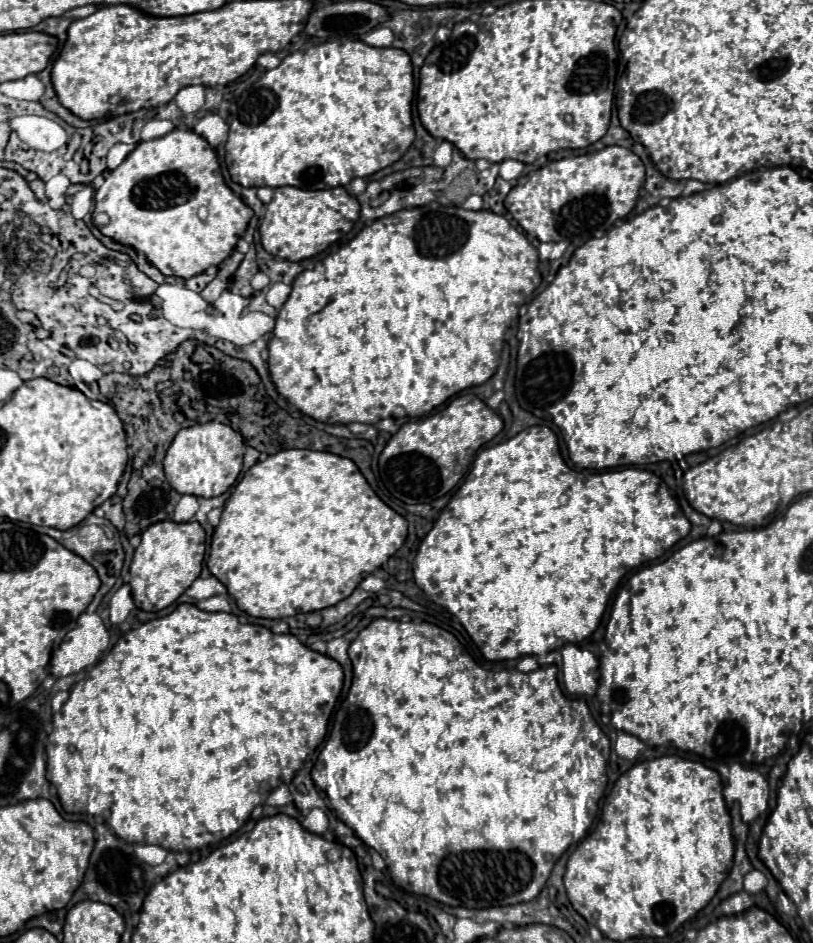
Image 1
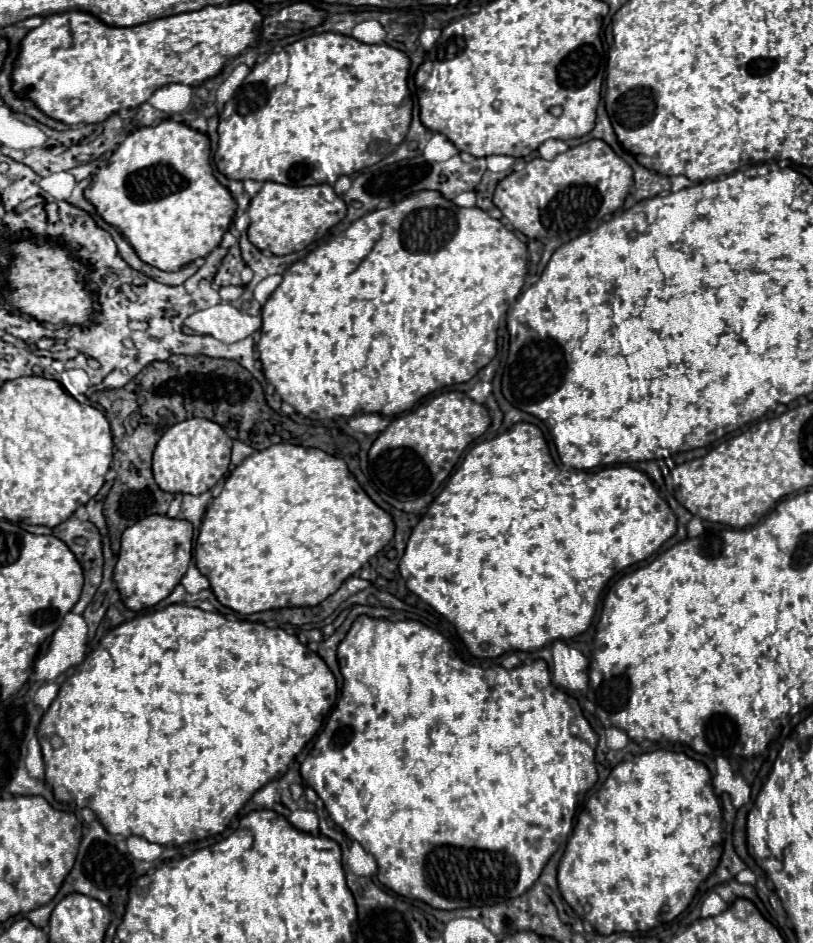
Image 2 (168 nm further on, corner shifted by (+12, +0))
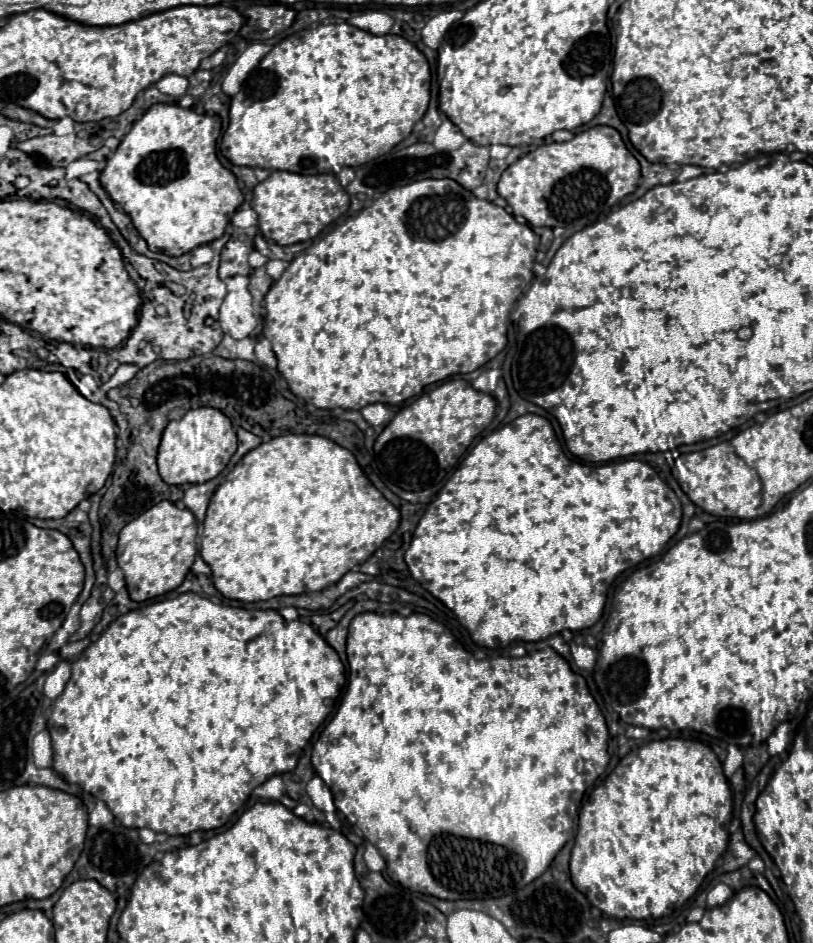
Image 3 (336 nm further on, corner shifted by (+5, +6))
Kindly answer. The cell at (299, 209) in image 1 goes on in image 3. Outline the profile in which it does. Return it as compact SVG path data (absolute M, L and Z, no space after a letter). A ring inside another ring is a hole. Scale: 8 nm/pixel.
M275 170L269 174L267 180L255 186L251 208L259 216L261 234L267 240L273 240L281 246L289 246L315 238L325 226L345 214L349 208L349 194L339 184L335 174L303 176Z

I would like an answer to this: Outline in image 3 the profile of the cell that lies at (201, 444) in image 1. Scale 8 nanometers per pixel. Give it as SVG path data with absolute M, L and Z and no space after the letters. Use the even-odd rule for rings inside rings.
M215 408L189 410L181 420L167 424L159 446L159 474L167 484L203 484L219 476L237 450L237 434L223 412Z

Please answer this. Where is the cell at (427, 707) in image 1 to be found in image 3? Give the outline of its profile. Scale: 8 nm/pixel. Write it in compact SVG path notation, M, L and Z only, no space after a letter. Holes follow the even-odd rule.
M363 612L355 616L351 620L347 636L347 658L349 658L347 692L341 698L335 716L323 728L319 740L315 742L311 764L317 776L323 782L327 782L327 786L331 788L337 810L343 812L351 824L357 824L365 832L365 838L379 848L381 856L387 862L389 878L401 884L403 888L429 894L441 900L459 900L459 898L475 900L475 894L477 898L485 900L521 890L537 876L541 876L549 868L557 852L563 848L563 844L573 836L573 826L577 822L583 796L609 764L609 754L607 754L609 732L597 702L589 694L585 678L575 674L553 648L543 648L523 658L497 656L497 658L477 660L455 640L449 628L431 620L427 614L381 616L375 612Z

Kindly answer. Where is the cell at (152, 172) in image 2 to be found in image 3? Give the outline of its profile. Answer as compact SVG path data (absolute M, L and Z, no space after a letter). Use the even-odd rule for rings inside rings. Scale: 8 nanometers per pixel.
M155 104L155 106L151 106L151 108L143 114L141 120L137 120L137 122L131 126L129 134L121 140L119 148L117 148L117 150L111 154L111 158L107 160L107 166L105 166L105 170L101 172L99 182L101 182L101 186L105 188L105 192L109 194L109 198L111 198L113 202L121 204L123 210L125 210L125 214L131 216L133 226L137 228L137 232L141 234L141 238L147 242L147 246L149 246L151 252L163 250L167 256L179 258L179 256L183 256L183 254L195 250L195 248L201 246L201 244L211 244L213 240L217 240L217 238L221 238L221 236L225 234L225 228L227 228L227 224L229 224L229 220L231 220L231 214L235 214L235 210L243 204L243 192L241 192L241 188L239 188L239 184L237 184L237 178L233 176L233 172L229 172L227 168L223 168L221 162L219 162L219 158L217 158L217 138L219 138L219 134L221 134L221 120L219 120L219 116L197 114L195 110L191 110L191 108L181 108L179 104Z

